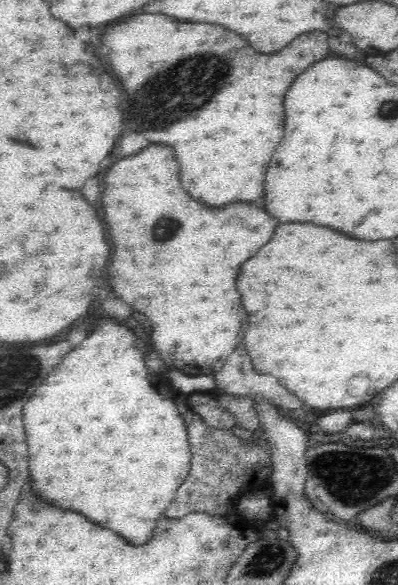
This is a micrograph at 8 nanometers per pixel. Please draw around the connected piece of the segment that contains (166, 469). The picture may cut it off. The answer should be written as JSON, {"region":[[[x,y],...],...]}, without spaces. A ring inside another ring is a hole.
{"region":[[[101,322],[87,340],[55,366],[23,407],[31,494],[53,508],[79,512],[101,528],[113,530],[133,547],[147,544],[163,510],[187,478],[192,457],[186,423],[183,424],[175,400],[167,396],[165,388],[159,394],[155,382],[163,380],[147,374],[143,354],[135,348],[133,332]]]}

